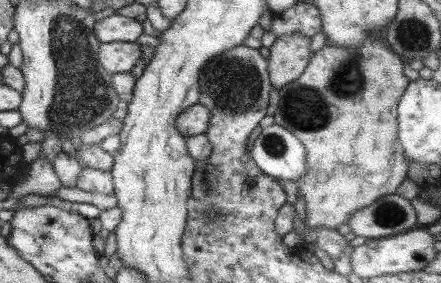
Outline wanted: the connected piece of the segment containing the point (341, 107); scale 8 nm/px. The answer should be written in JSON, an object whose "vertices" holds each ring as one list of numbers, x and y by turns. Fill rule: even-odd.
{"vertices":[[370,35,366,36,364,43,360,45,360,49,340,49,340,47,334,47,326,43,323,49,316,52,310,59,309,65,302,72,302,75,296,79,296,81,290,81,288,85,284,85,280,89,279,106,273,115,276,124,283,126,284,129,290,130,303,144,306,149,306,167,307,172,303,175,298,183,298,192,304,197,307,207,306,224,313,230,318,229,320,226,326,226,332,229,337,229,343,223,347,223,348,218,367,205,370,205,373,201,376,201,377,197,386,194,396,194,396,188,407,178,408,164,405,159,404,148,398,141,398,104,402,98,404,89,410,85,410,80,404,75,405,63,401,61,399,56,396,56,394,51,386,45,382,35]]}

